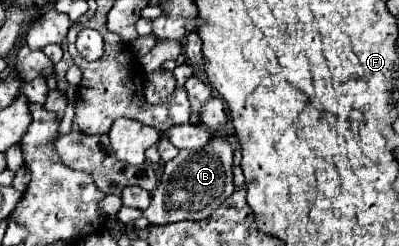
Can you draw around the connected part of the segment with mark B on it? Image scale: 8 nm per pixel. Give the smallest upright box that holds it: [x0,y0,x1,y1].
[143,133,233,225]

